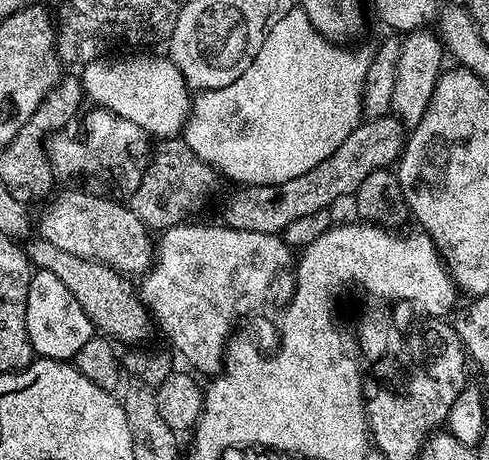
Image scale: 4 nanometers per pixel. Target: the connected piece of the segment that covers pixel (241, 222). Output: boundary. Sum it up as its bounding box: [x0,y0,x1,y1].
[222,116,405,235]

